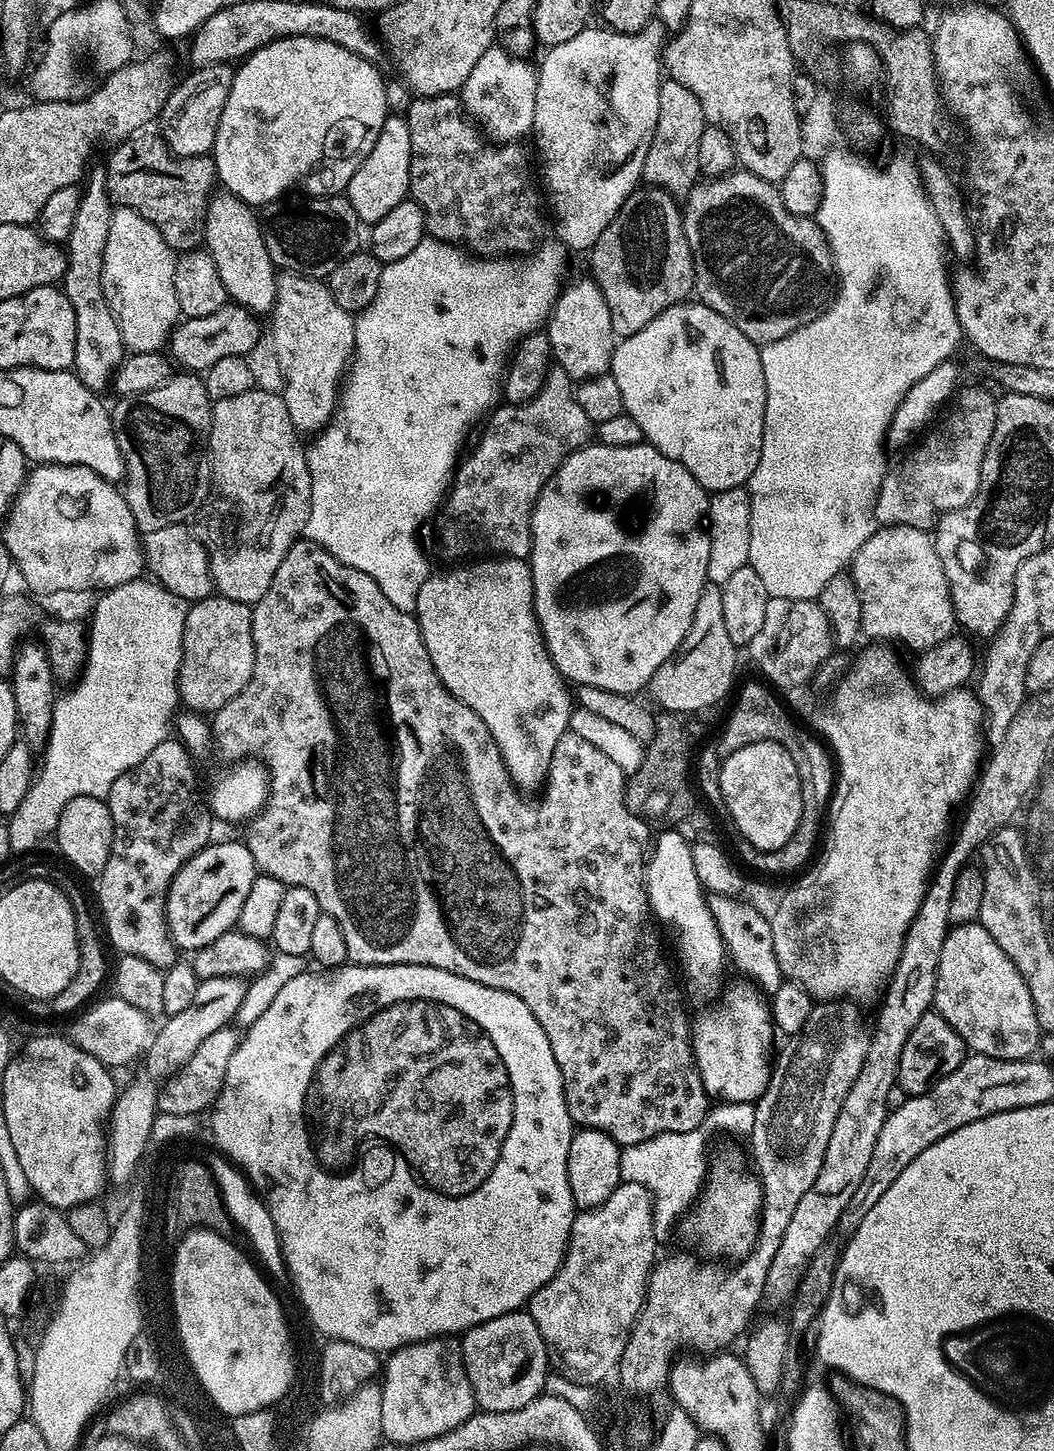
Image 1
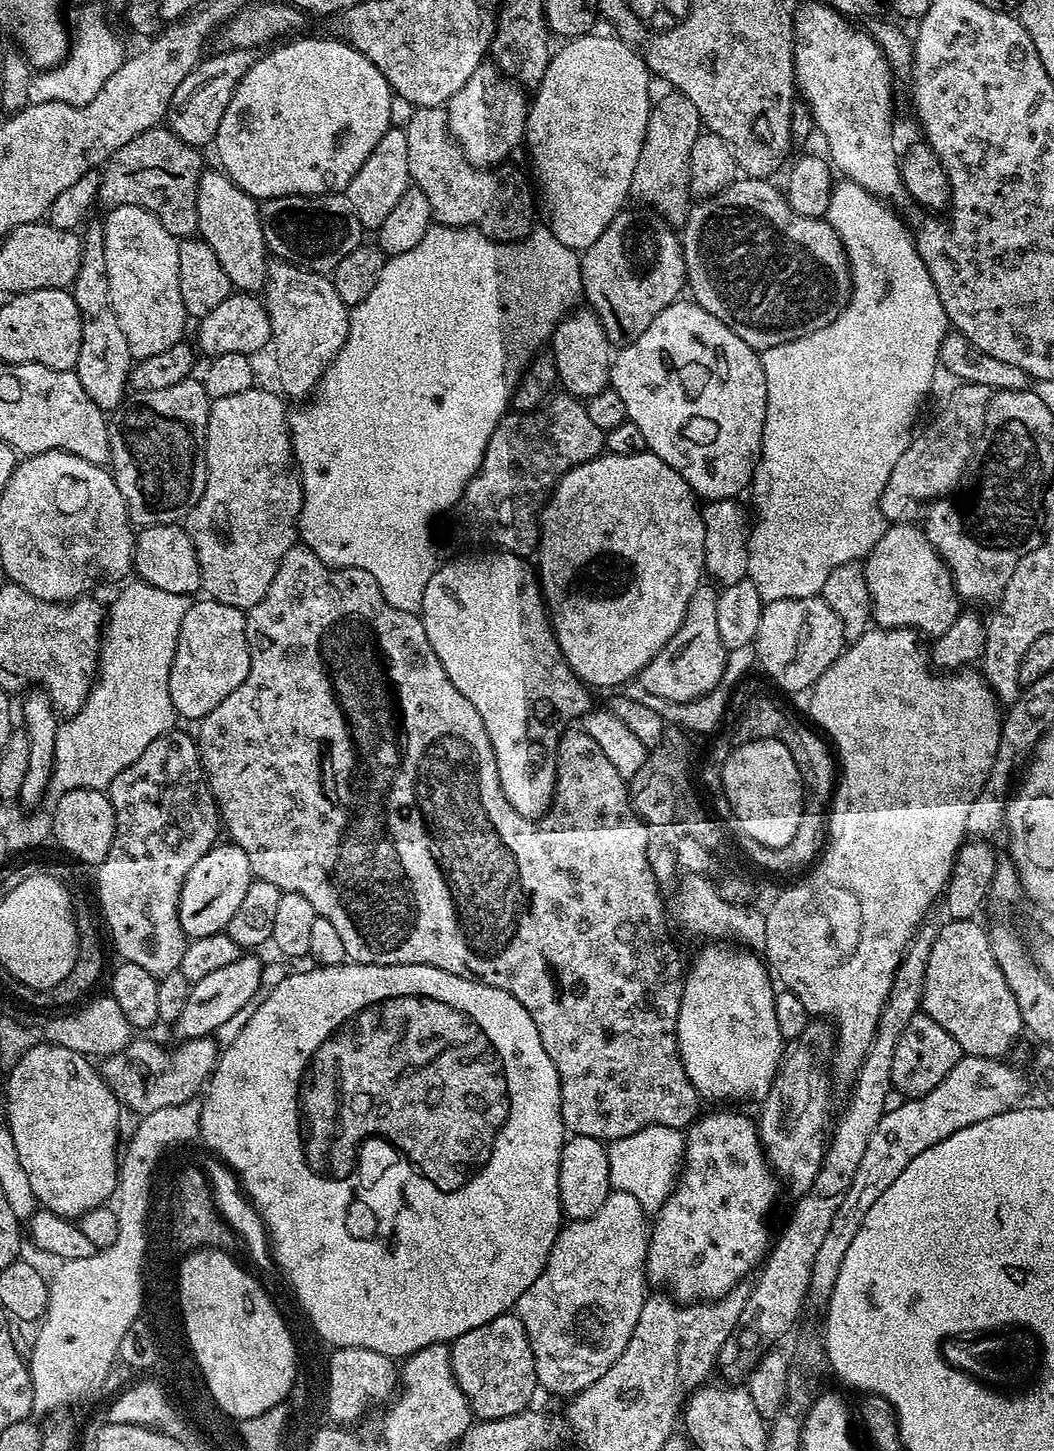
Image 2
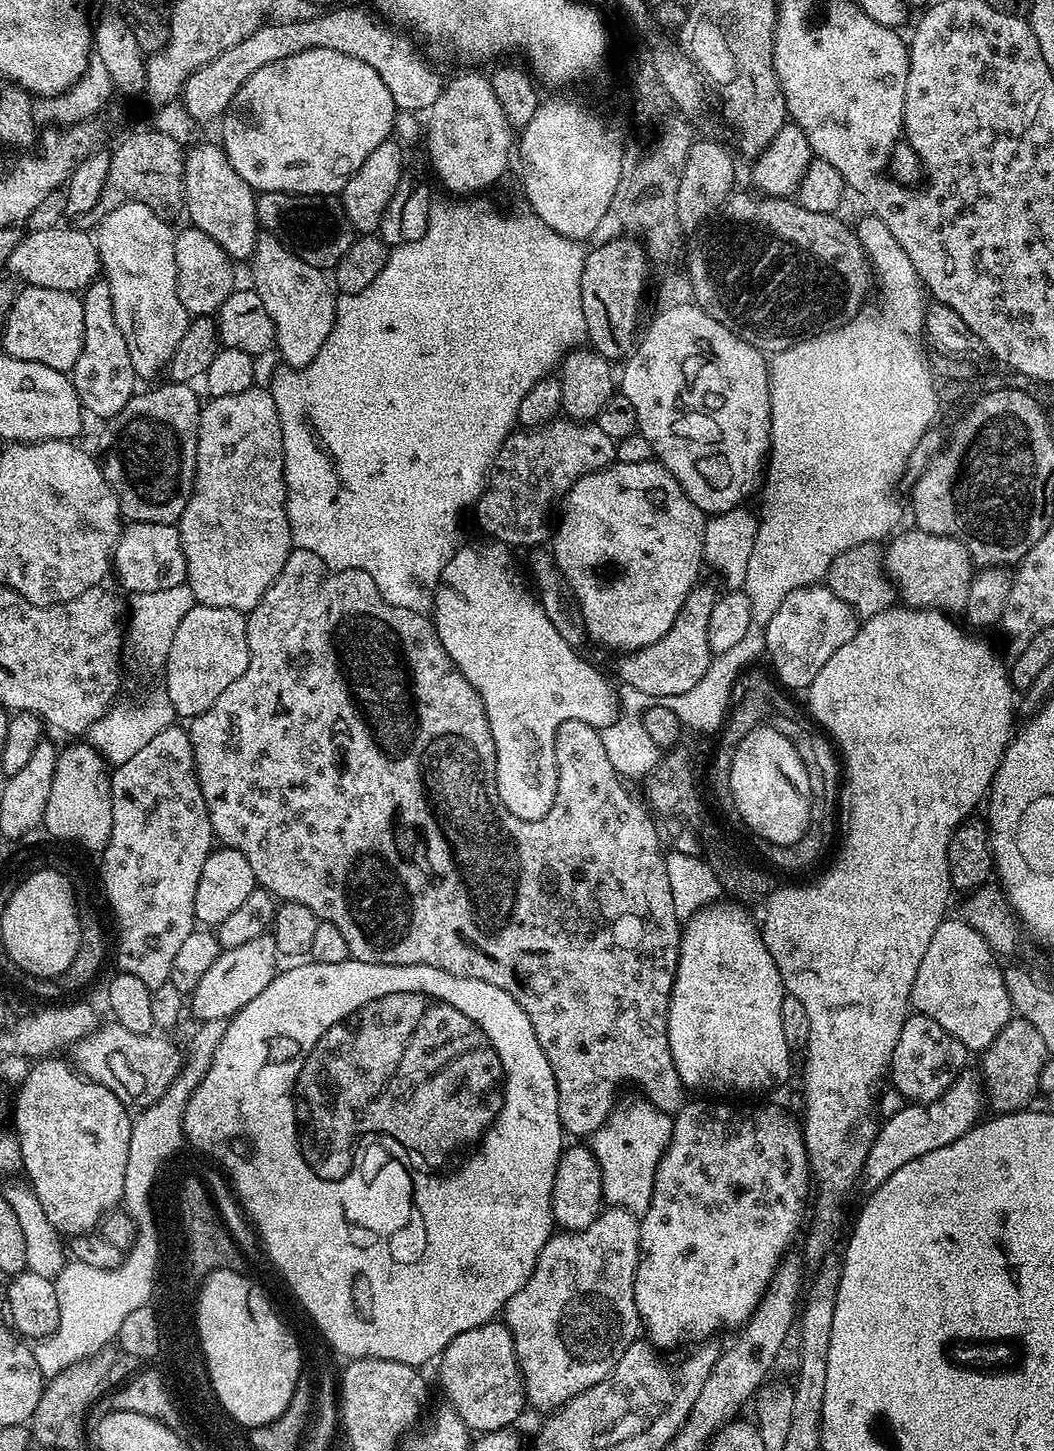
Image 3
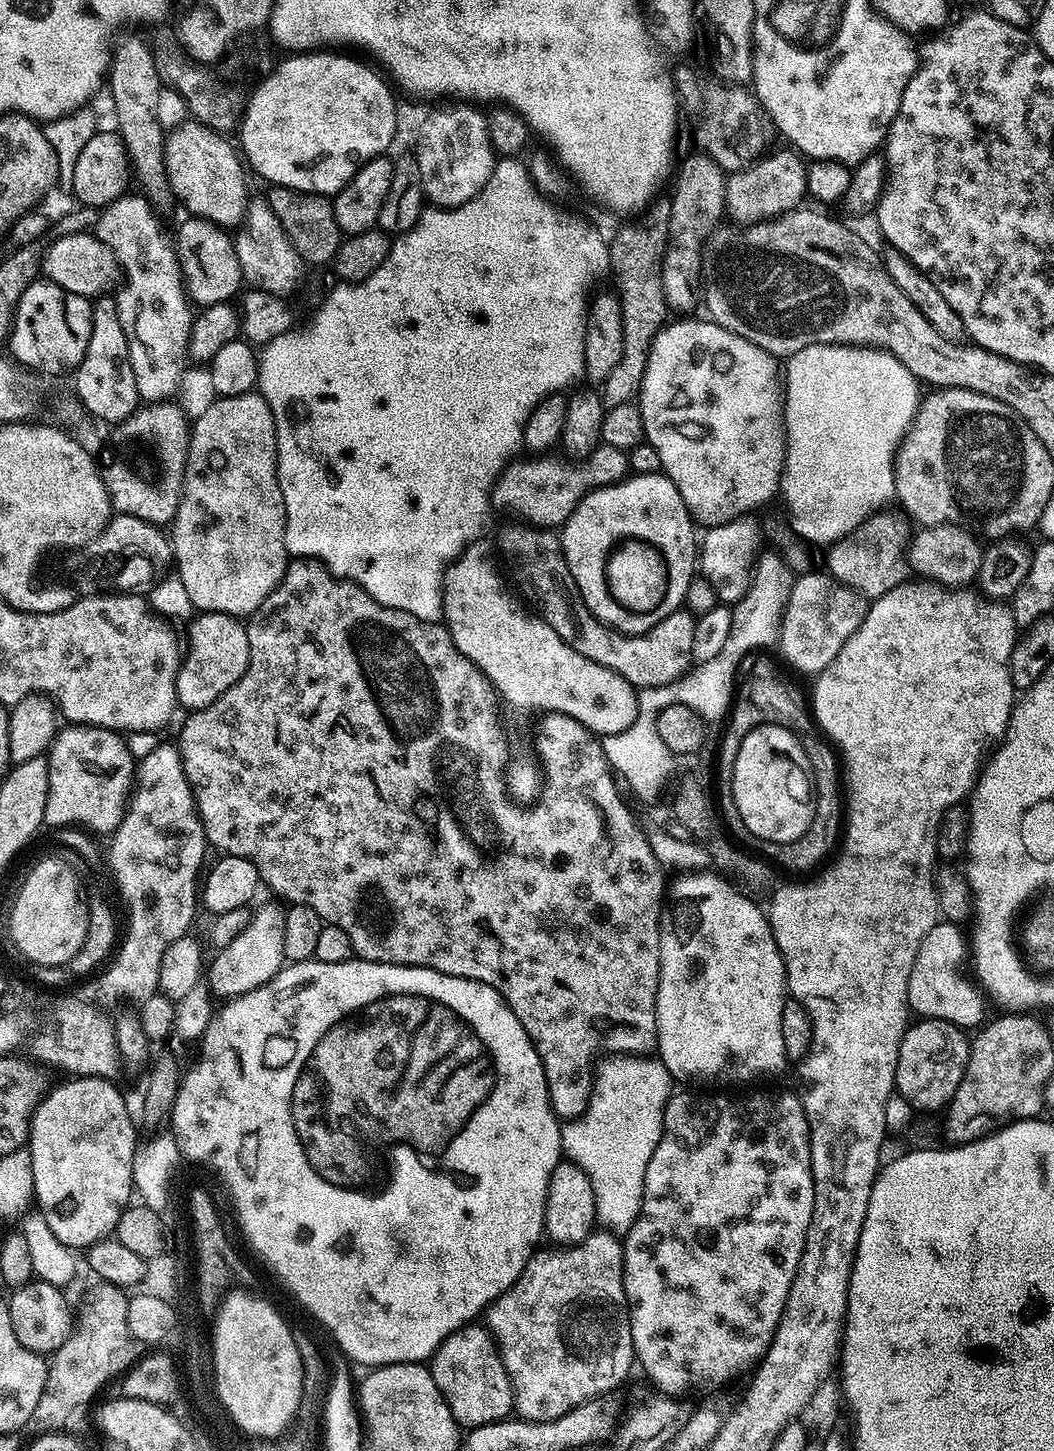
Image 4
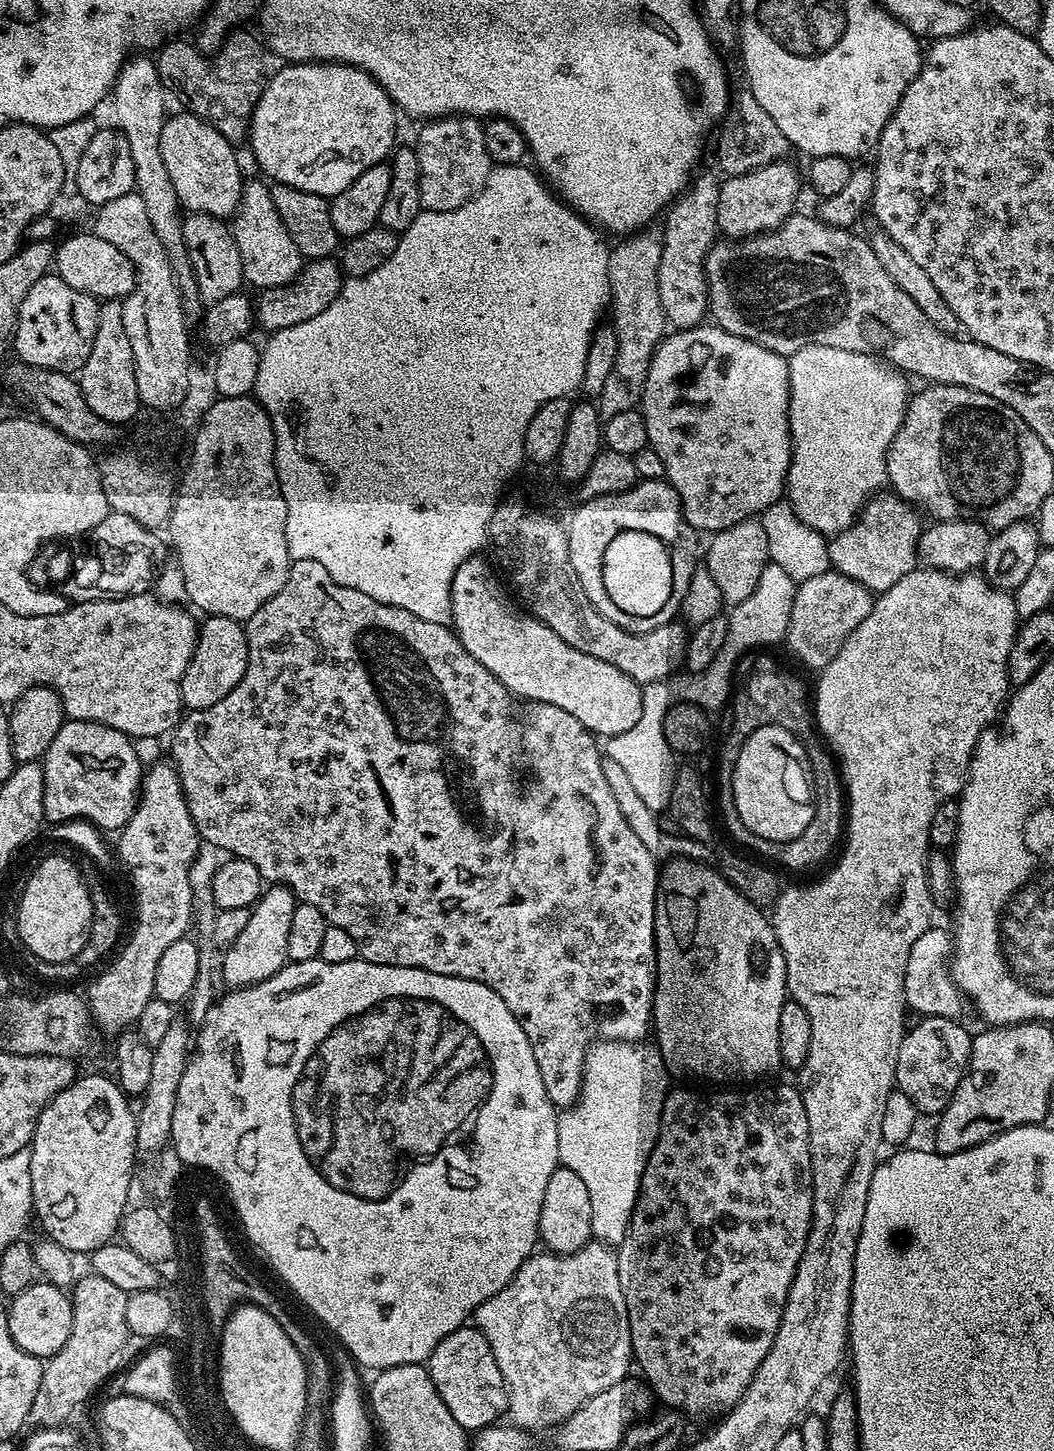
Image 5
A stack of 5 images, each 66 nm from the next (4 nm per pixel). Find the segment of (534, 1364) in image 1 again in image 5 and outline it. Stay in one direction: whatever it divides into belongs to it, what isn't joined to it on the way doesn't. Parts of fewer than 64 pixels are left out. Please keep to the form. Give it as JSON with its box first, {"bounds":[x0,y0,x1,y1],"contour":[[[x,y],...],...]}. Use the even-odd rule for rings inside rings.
{"bounds":[426,1326,508,1430],"contour":[[[465,1326],[455,1328],[446,1338],[434,1346],[434,1350],[428,1355],[426,1367],[442,1402],[446,1402],[446,1410],[465,1430],[479,1430],[481,1428],[495,1425],[508,1411],[508,1394],[507,1386],[504,1385],[502,1370],[496,1361],[496,1354],[493,1352],[490,1342],[484,1337],[483,1332],[475,1326]]]}

